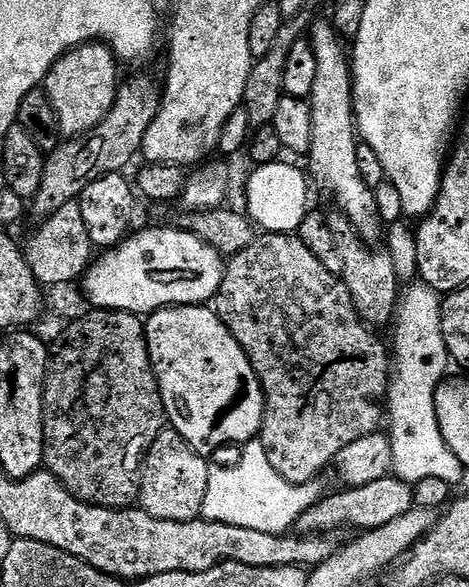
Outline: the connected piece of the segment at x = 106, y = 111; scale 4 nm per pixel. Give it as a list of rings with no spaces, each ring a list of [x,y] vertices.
[[[99,41],[80,45],[52,64],[52,69],[43,79],[42,88],[54,107],[60,132],[65,138],[84,136],[98,127],[106,115],[110,115],[116,102],[116,91],[122,84],[119,67],[118,58],[111,46]]]

